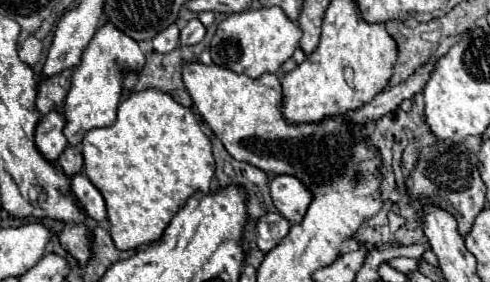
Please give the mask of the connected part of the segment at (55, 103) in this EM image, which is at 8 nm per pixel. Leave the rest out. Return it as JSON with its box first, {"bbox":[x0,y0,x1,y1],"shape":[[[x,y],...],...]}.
{"bbox":[37,75,67,115],"shape":[[[61,75],[41,79],[39,93],[37,93],[37,109],[39,109],[39,113],[47,115],[51,111],[59,111],[63,107],[65,95],[67,95],[67,85],[63,83]]]}

